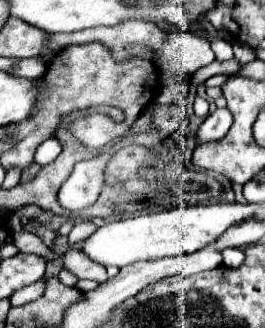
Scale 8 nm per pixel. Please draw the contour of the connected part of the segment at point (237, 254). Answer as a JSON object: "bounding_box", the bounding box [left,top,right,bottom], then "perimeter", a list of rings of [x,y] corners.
{"bounding_box":[222,248,244,268],"perimeter":[[[226,248],[222,256],[224,256],[224,266],[228,268],[238,268],[244,262],[244,252],[240,248]]]}

